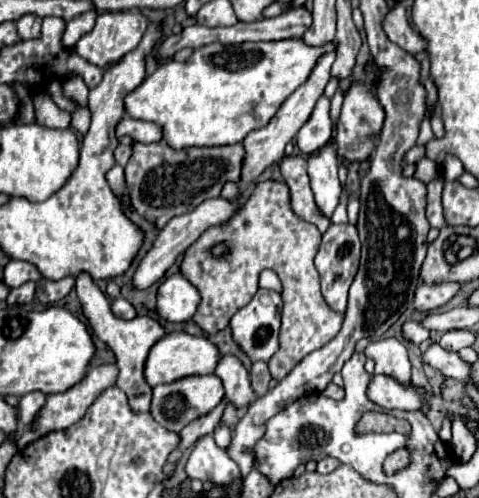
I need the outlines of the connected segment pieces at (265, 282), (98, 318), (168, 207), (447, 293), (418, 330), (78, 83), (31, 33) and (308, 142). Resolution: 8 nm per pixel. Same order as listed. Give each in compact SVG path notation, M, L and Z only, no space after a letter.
M263 270L263 272L261 272L259 286L261 286L261 288L269 288L269 290L281 292L281 282L279 282L279 278L277 278L277 274L275 274L273 270Z
M81 274L75 278L75 290L77 296L81 300L81 308L83 314L87 316L93 332L97 334L97 338L101 338L103 342L107 342L107 346L115 352L117 358L117 366L119 366L119 378L117 378L117 386L127 394L129 398L129 406L135 412L147 412L149 404L151 404L151 386L147 384L145 376L143 376L143 368L149 356L149 350L153 348L155 342L159 342L165 336L165 330L161 328L161 324L149 316L137 316L133 320L119 320L111 314L111 300L95 286L95 282L91 280L91 276Z
M135 142L133 154L125 166L125 184L131 196L133 208L145 220L163 228L167 220L189 212L207 198L221 194L221 186L231 180L239 180L243 160L243 146L219 146L219 148L183 148L173 150L167 142L141 144Z
M419 284L413 300L413 308L417 312L431 312L445 306L451 298L455 298L461 290L461 284Z
M407 322L403 326L403 336L407 340L413 340L415 344L421 344L421 342L429 340L429 330L423 328L423 326L419 326L419 324L415 324L415 322Z
M73 74L71 78L67 78L67 80L63 82L63 96L67 96L67 94L71 94L71 98L75 98L75 102L83 106L83 96L89 94L89 88L87 88L87 84L83 82L81 76Z
M23 16L17 20L17 30L21 40L35 40L41 36L41 18L39 16Z
M321 96L319 104L315 106L315 112L311 114L311 120L299 130L297 134L297 146L303 154L313 154L315 150L323 148L327 140L331 138L331 118L329 118L329 100Z

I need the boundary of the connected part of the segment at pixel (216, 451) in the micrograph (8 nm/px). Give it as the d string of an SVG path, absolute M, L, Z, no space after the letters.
M207 434L193 446L193 452L187 460L189 478L199 478L201 482L215 482L217 479L236 479L239 466L227 456L223 448L213 442L213 436Z

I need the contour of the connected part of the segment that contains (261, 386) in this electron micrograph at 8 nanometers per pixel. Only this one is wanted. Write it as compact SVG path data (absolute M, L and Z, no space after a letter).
M255 362L251 366L251 386L255 390L257 396L265 396L267 390L269 390L269 382L271 382L271 374L269 374L269 368L267 364L263 362Z

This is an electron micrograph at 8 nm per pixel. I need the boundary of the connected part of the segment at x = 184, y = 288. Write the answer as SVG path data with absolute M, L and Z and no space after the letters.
M181 274L169 276L157 292L157 314L167 322L189 322L197 312L201 296Z

